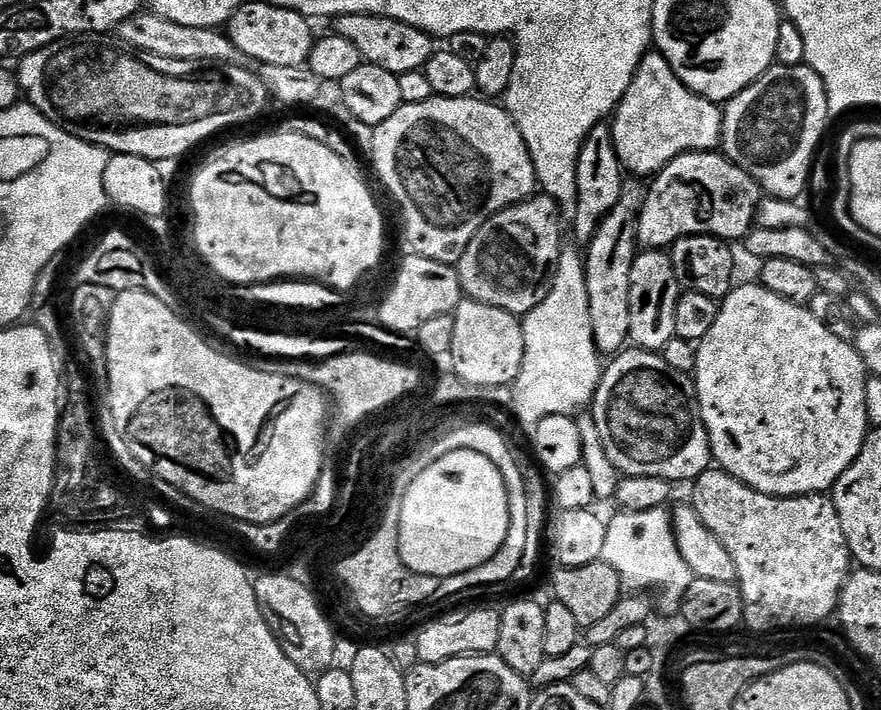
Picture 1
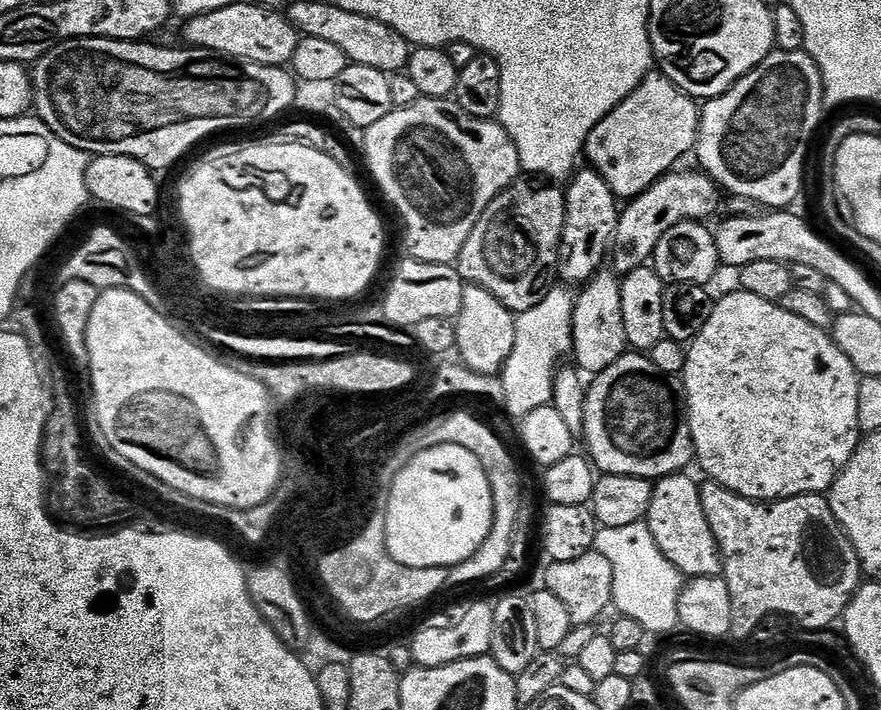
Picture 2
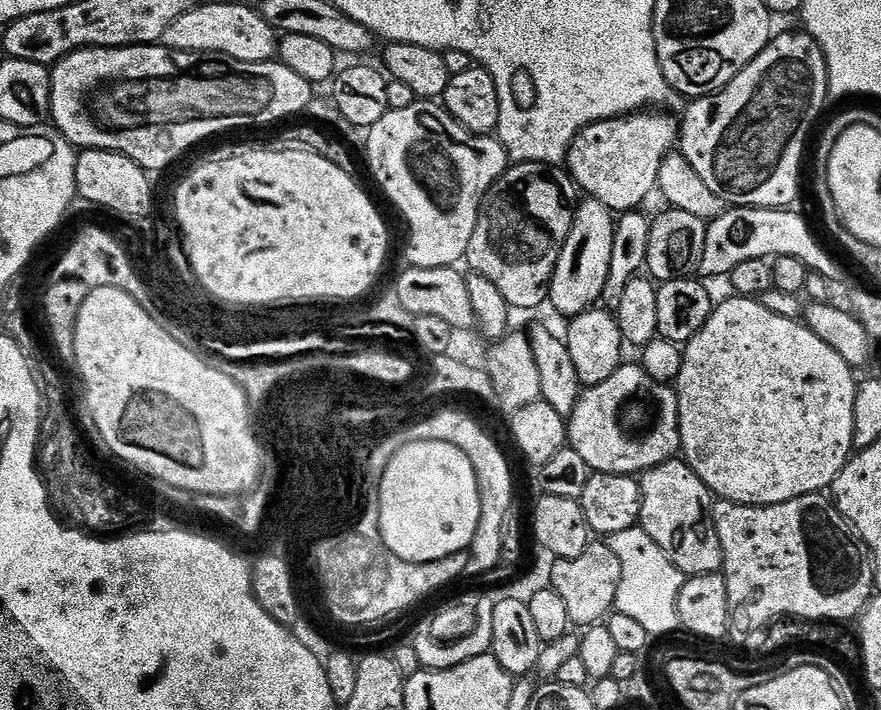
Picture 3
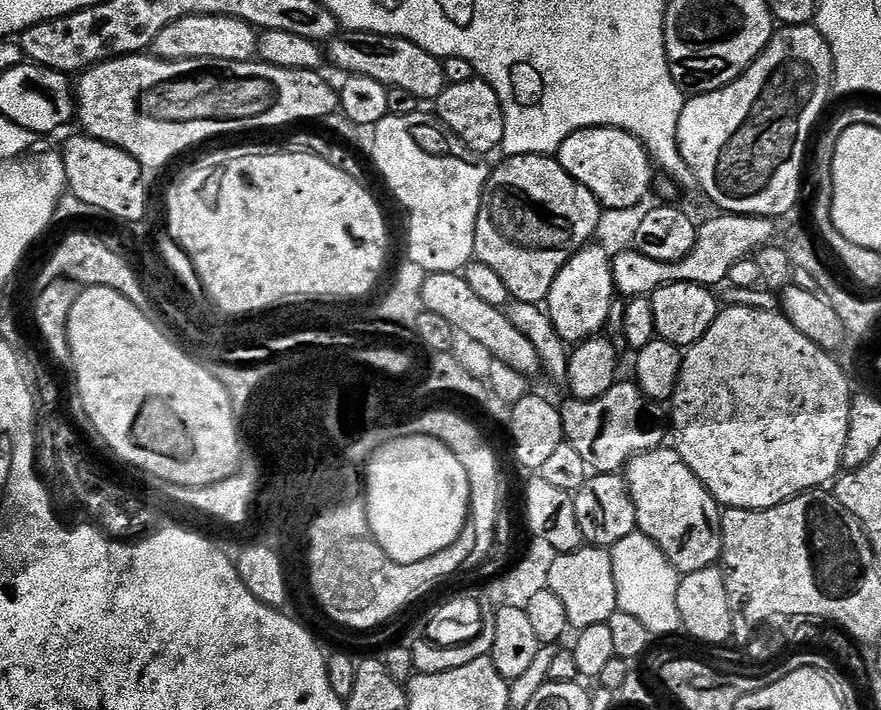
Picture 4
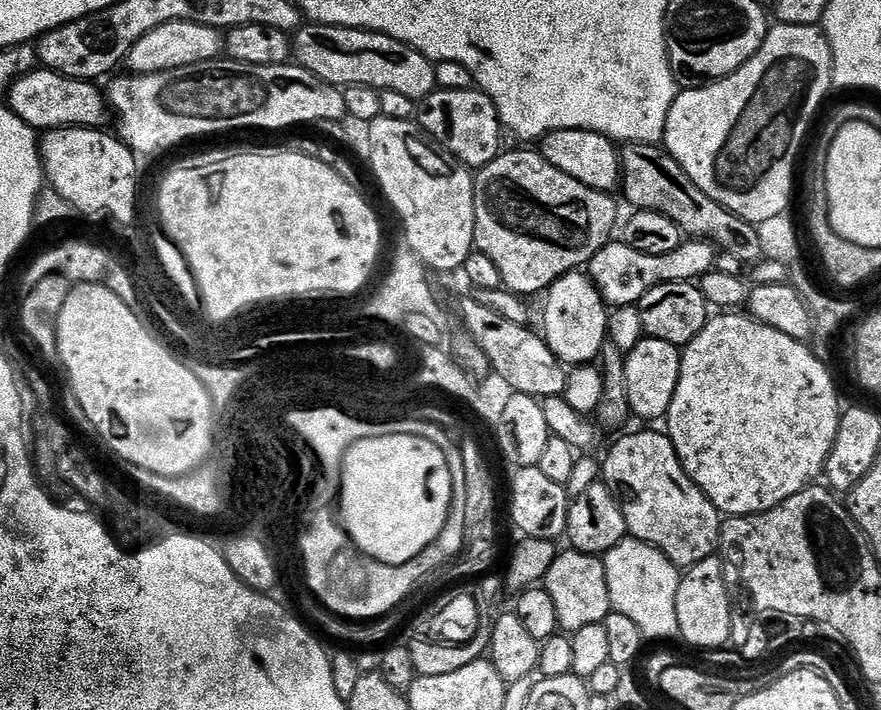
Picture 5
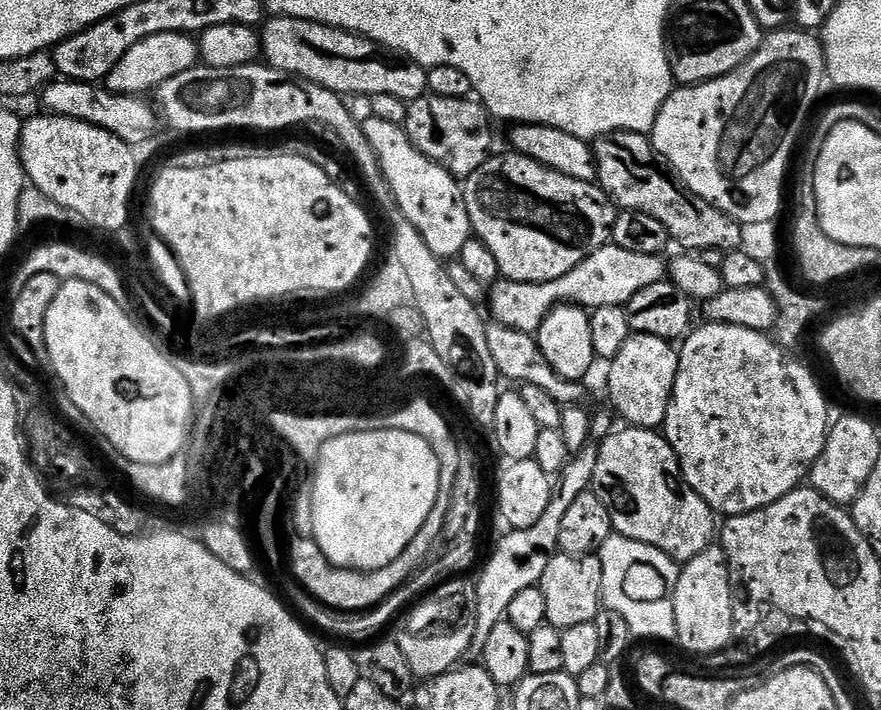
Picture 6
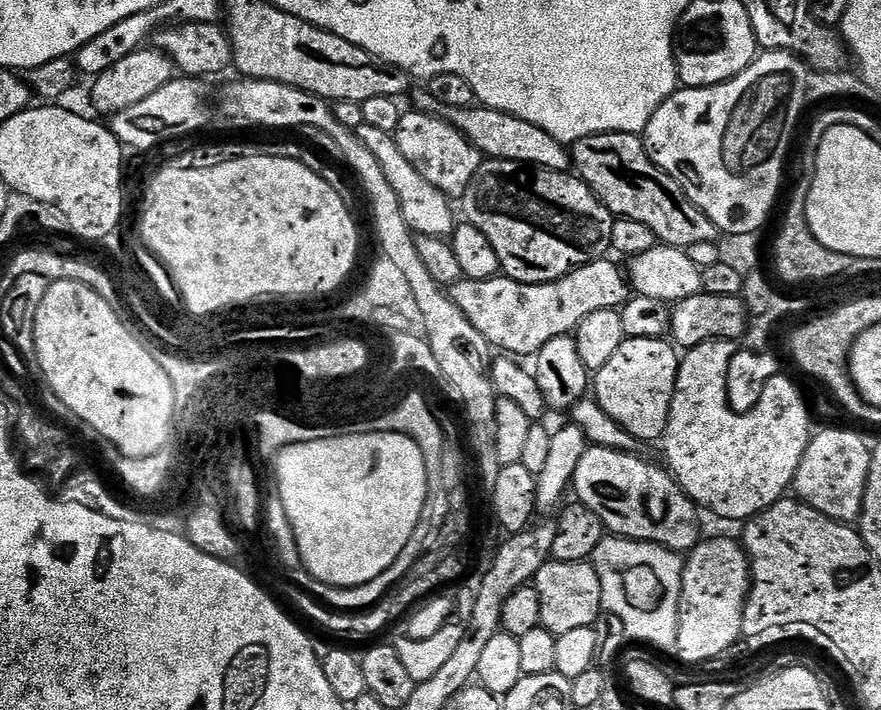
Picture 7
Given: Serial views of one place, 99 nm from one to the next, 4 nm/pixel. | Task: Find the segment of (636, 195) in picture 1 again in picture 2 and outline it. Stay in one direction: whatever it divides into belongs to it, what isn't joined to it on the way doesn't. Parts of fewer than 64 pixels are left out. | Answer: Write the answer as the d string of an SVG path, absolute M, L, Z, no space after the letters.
M601 270L583 287L581 296L577 295L572 309L572 347L575 363L585 373L605 372L629 347L626 326L622 322L622 280L615 271Z

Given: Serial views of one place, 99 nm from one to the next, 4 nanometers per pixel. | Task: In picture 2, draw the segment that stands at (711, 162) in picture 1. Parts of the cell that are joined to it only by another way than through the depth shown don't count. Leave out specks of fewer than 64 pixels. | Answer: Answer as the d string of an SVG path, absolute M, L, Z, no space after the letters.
M673 170L662 179L655 180L642 195L635 196L623 205L616 231L616 243L612 245L610 253L611 267L621 277L645 267L651 261L658 242L662 242L662 234L666 234L670 226L678 226L678 222L687 220L708 222L719 210L722 192L715 181L700 170L680 171Z

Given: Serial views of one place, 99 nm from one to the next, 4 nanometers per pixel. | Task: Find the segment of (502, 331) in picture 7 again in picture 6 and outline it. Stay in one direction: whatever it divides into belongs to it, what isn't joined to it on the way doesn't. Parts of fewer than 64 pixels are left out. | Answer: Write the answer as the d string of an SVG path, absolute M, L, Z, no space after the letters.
M609 242L605 248L599 248L594 254L590 254L590 258L574 266L570 274L562 274L562 278L557 280L545 284L523 284L503 278L497 280L490 288L491 319L507 328L535 334L540 331L544 319L557 306L577 304L585 310L606 306L622 308L632 301L634 294L646 290L646 286L661 283L665 276L664 256L634 254L631 250L622 250L622 246Z

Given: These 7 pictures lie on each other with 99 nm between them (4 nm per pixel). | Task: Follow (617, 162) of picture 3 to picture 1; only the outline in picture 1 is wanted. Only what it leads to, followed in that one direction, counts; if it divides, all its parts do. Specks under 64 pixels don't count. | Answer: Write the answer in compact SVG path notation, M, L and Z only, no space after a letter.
M652 50L642 58L640 69L610 120L612 145L621 169L636 178L655 177L667 164L687 152L711 152L722 144L724 114L715 100L707 100L681 82L670 62Z

